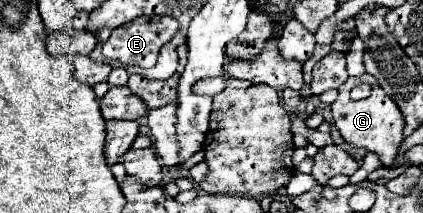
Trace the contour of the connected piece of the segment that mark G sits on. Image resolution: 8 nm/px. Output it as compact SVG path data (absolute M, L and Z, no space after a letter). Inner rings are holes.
M364 73L360 77L348 77L348 81L338 87L338 99L332 103L332 117L334 117L336 129L342 133L342 137L348 143L352 143L354 147L364 147L366 151L378 153L384 167L392 165L394 157L398 155L400 141L404 139L404 133L402 133L404 119L402 119L402 113L400 113L398 105L384 93L382 87L378 87L378 83L372 75ZM358 83L370 83L372 85L372 95L368 99L362 99L362 101L352 101L350 99L350 89Z

